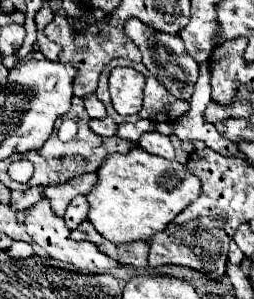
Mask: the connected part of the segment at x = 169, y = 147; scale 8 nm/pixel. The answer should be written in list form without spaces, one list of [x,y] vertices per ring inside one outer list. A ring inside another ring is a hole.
[[[155,130],[151,132],[145,132],[141,138],[139,138],[139,146],[151,154],[157,154],[157,156],[163,156],[167,160],[173,160],[175,158],[175,150],[173,150],[173,144],[169,140],[169,136],[163,136]]]

